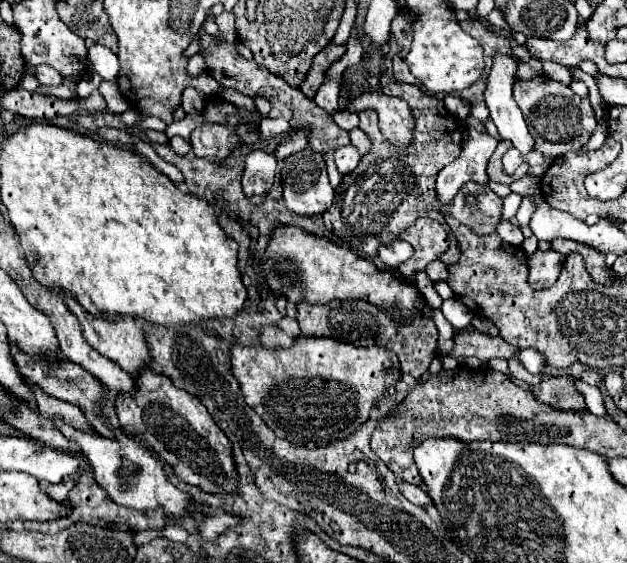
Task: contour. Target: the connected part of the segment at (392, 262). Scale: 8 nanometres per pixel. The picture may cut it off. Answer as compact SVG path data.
M395 240L395 242L387 242L379 246L379 258L383 260L383 264L387 264L389 268L397 268L399 264L403 264L405 260L409 260L413 256L413 248L407 242Z

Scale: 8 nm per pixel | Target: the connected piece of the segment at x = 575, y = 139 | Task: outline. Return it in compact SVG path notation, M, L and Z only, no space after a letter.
M545 74L529 80L519 80L513 88L513 96L527 120L529 132L535 136L535 150L541 154L561 156L571 150L577 150L587 144L589 136L597 128L595 112L589 104L589 98L573 94L569 86L555 82Z

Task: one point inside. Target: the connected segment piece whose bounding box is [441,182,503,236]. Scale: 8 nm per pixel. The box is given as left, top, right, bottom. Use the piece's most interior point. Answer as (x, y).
(482, 218)

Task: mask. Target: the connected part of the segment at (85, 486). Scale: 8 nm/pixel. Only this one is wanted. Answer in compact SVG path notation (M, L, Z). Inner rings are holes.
M85 466L87 470L83 470L81 478L77 480L75 488L69 492L69 502L75 506L73 514L69 514L67 518L59 518L56 520L59 530L65 530L73 524L73 522L87 522L87 524L95 524L101 528L111 528L111 530L125 530L125 532L139 532L139 530L163 530L167 516L163 516L163 512L135 512L129 508L123 508L119 504L115 504L107 492L103 492L103 488L99 488L99 484L95 484L95 478L91 476L91 466Z

